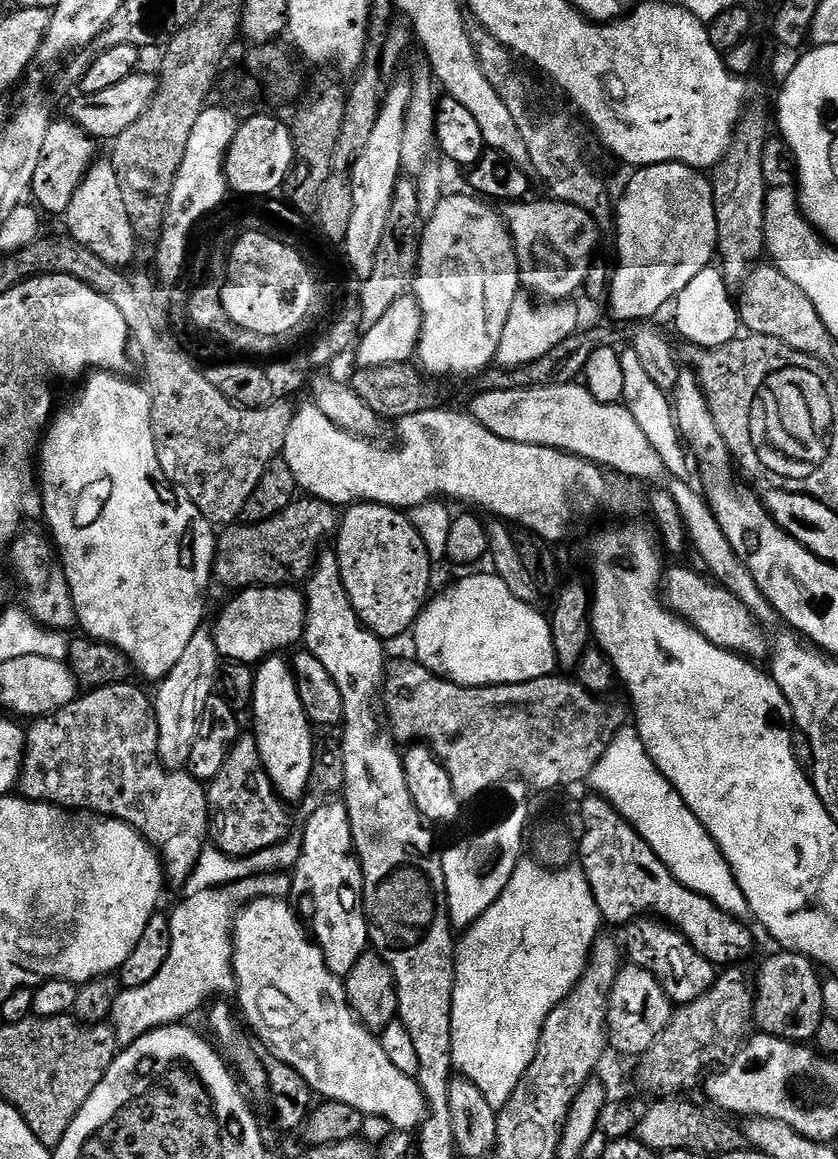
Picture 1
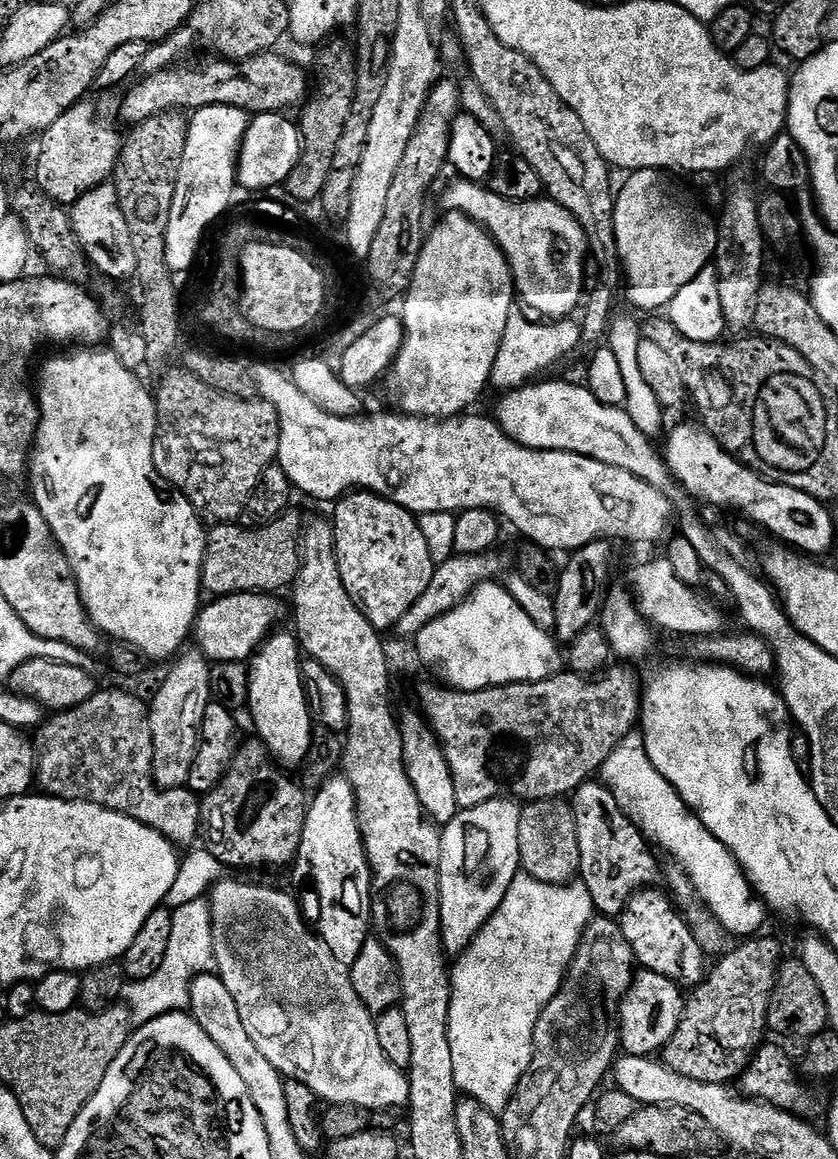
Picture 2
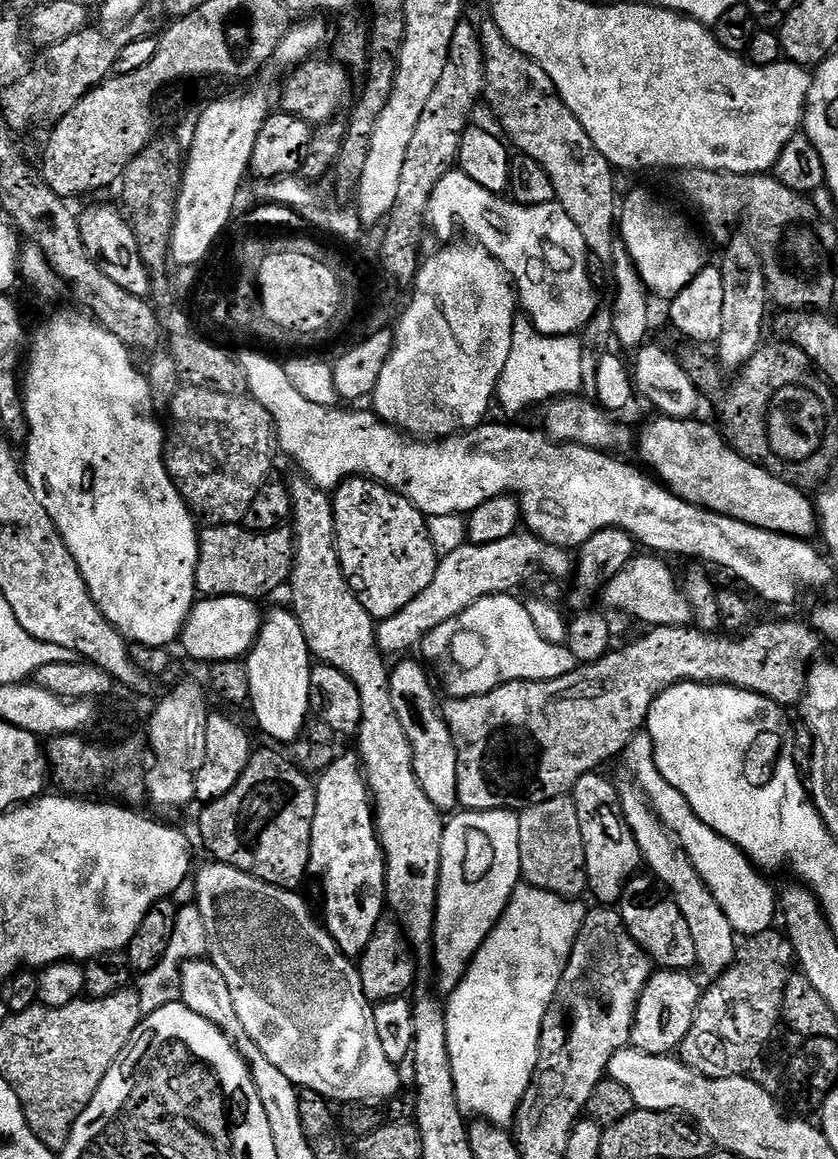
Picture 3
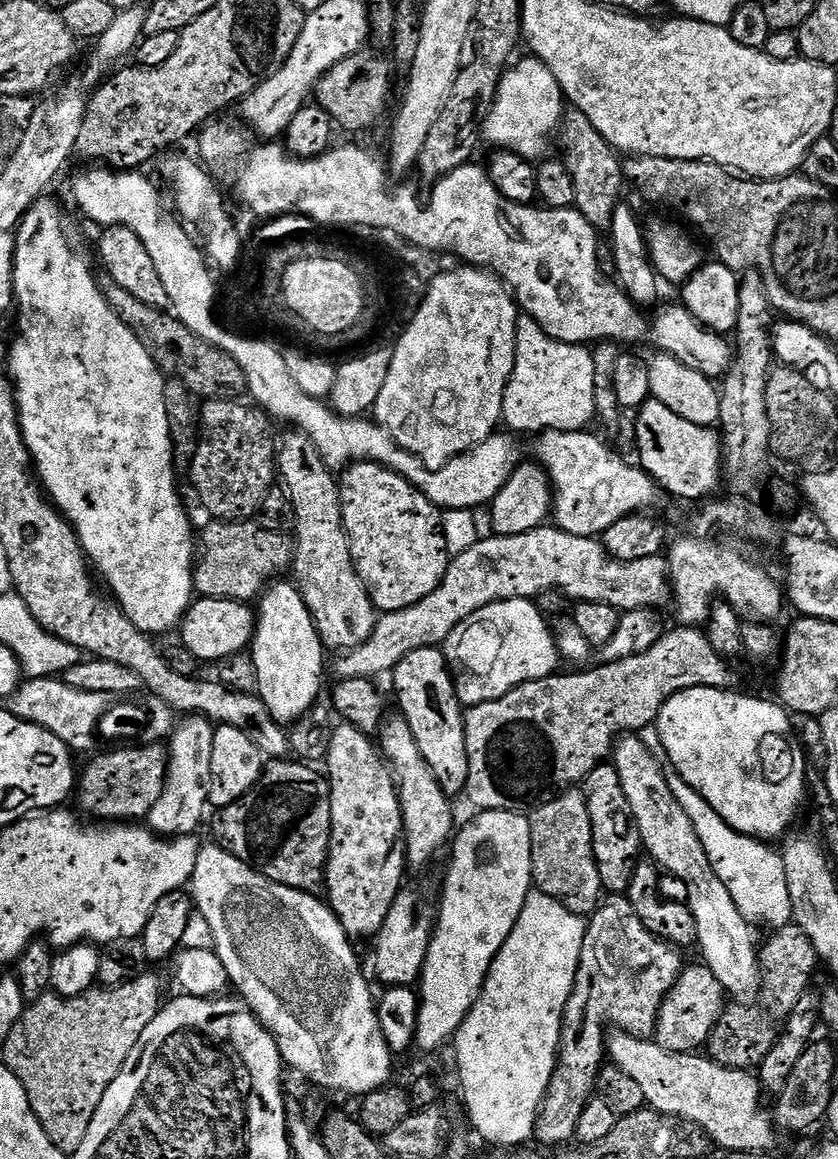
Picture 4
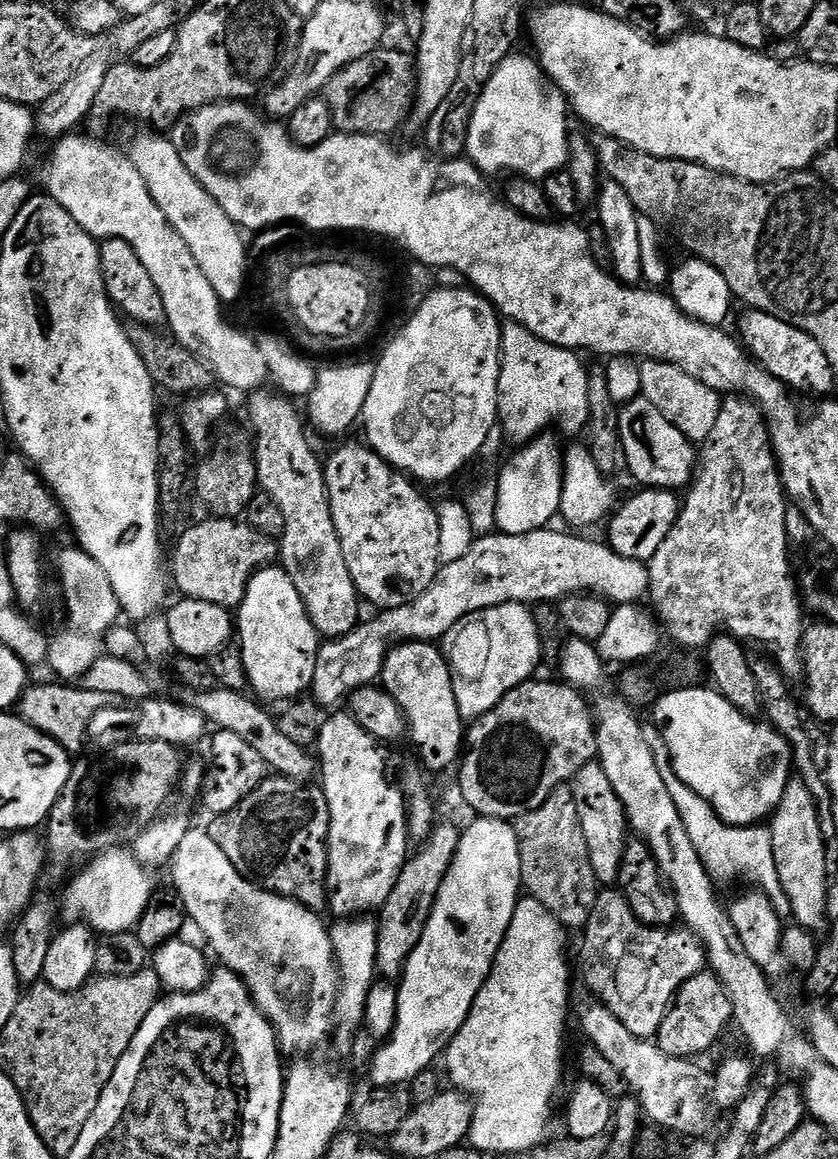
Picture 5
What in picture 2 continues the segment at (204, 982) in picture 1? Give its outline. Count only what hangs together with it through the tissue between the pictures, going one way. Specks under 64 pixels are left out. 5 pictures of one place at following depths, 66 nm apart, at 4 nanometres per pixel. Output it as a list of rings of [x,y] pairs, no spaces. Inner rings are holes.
[[[205,900],[188,902],[173,909],[173,929],[165,961],[150,978],[127,981],[121,999],[131,1014],[135,1027],[140,1027],[174,1012],[187,1011],[190,1006],[190,988],[195,977],[213,973],[216,955],[213,950],[213,922],[211,905]]]

